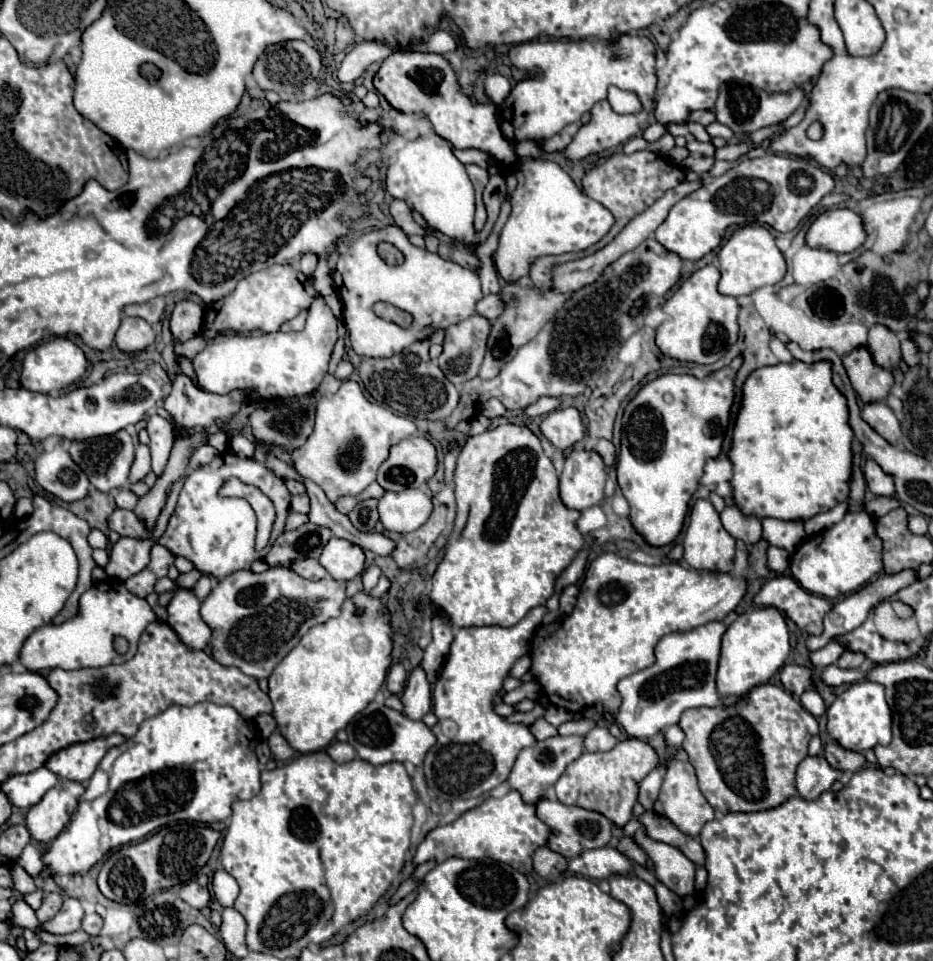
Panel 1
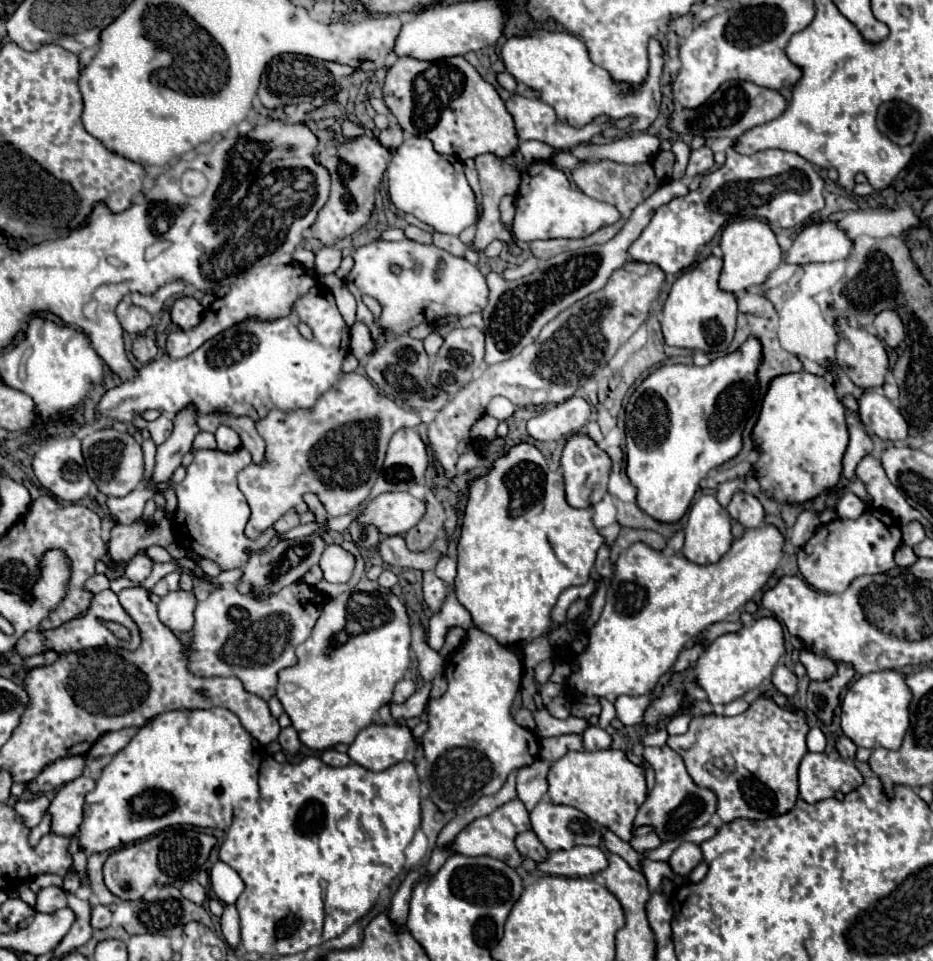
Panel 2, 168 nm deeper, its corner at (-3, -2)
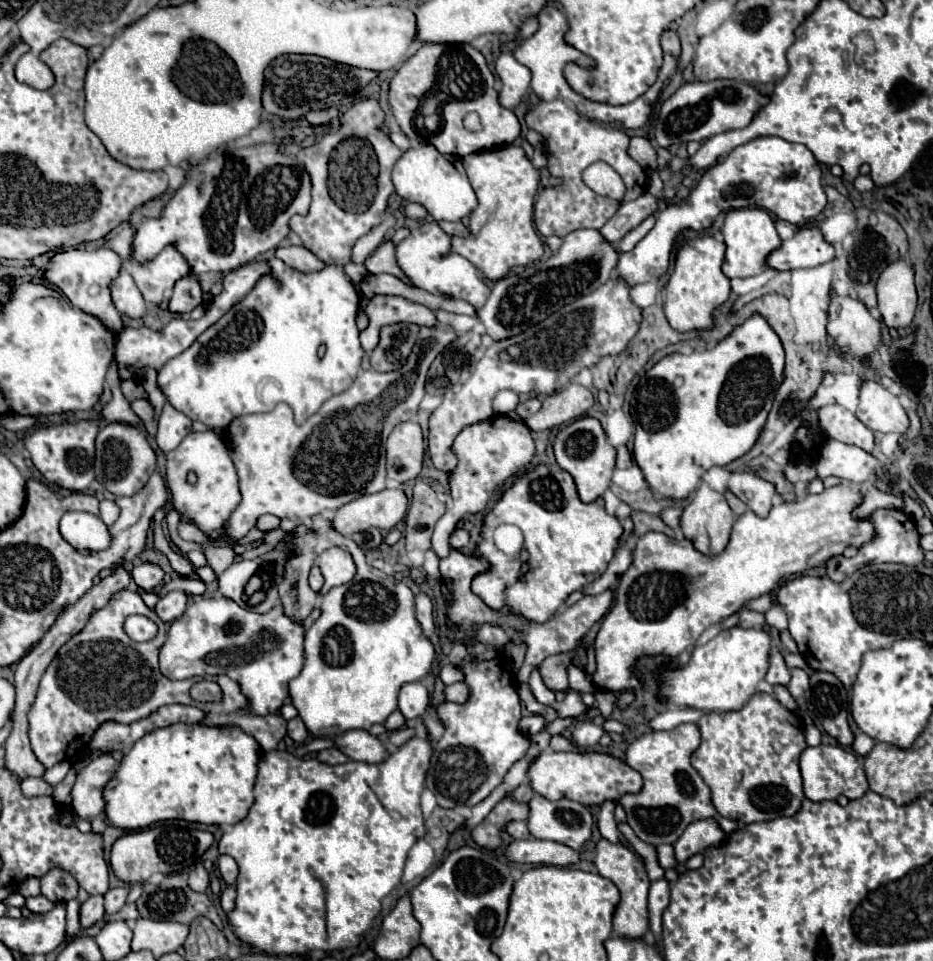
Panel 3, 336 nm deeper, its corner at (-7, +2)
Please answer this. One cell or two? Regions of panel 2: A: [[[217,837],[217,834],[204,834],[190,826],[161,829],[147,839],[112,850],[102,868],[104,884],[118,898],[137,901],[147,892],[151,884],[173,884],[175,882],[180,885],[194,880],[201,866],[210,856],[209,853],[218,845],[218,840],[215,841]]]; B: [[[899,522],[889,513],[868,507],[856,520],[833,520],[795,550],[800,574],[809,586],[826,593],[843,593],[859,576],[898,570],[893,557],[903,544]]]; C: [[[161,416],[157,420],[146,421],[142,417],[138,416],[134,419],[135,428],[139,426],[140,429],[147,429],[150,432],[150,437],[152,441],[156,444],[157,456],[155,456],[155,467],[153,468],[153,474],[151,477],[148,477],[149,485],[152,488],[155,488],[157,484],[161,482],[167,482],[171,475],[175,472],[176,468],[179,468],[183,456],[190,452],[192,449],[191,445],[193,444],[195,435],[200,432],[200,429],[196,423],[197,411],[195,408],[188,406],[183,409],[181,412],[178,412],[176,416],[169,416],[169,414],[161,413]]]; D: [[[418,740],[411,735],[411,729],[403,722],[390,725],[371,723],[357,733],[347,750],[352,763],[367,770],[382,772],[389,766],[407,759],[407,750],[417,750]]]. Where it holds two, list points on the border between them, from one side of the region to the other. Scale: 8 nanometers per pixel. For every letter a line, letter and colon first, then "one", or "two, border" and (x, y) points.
A: one
B: one
C: two, border (173, 416), (171, 433), (166, 440), (157, 446)
D: one

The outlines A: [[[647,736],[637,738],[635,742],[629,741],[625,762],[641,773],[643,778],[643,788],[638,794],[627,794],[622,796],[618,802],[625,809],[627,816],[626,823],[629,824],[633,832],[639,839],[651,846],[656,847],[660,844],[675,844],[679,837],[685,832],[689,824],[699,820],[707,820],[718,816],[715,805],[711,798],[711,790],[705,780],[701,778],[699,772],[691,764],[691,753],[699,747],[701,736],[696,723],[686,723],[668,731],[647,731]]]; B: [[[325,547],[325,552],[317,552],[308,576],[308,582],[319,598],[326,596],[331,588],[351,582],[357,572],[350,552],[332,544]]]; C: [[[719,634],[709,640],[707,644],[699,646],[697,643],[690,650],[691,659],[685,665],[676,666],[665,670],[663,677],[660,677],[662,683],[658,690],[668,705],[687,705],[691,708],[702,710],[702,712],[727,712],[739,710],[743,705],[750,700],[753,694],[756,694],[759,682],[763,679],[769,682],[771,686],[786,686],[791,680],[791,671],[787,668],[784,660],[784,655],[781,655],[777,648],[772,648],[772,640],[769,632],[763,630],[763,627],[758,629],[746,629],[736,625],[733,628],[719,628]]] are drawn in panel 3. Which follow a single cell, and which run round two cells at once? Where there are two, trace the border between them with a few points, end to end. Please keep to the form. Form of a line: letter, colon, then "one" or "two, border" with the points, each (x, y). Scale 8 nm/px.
A: one
B: two, border (314, 562), (318, 565), (323, 577), (318, 593)
C: two, border (772, 648), (769, 653), (769, 664), (764, 675), (765, 678)

